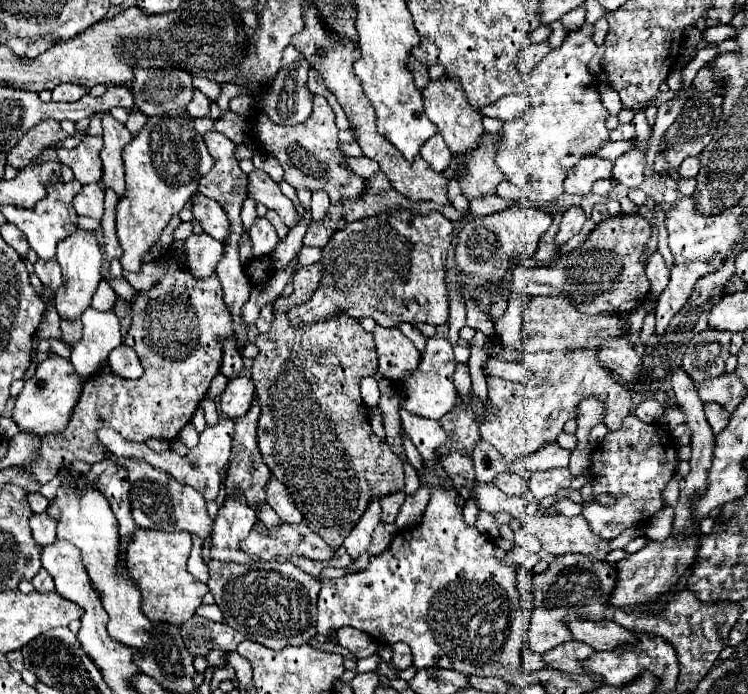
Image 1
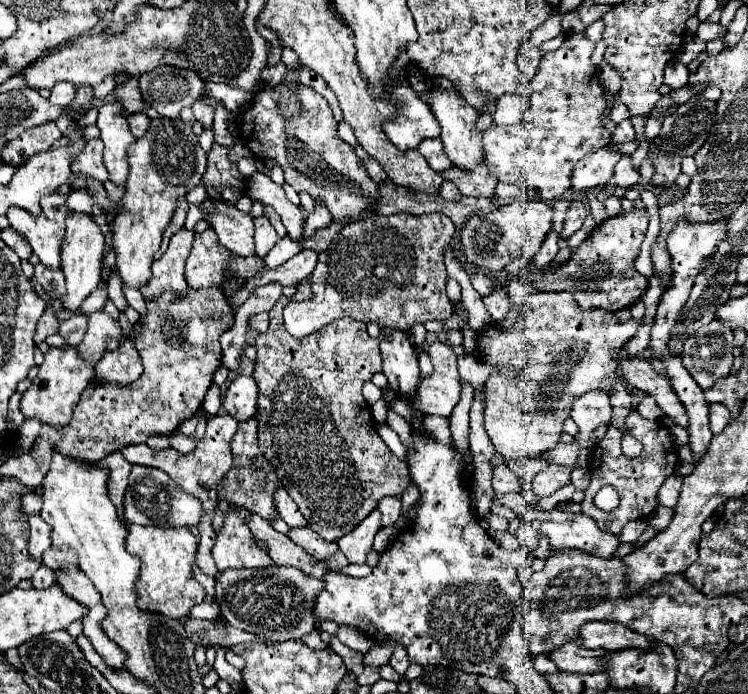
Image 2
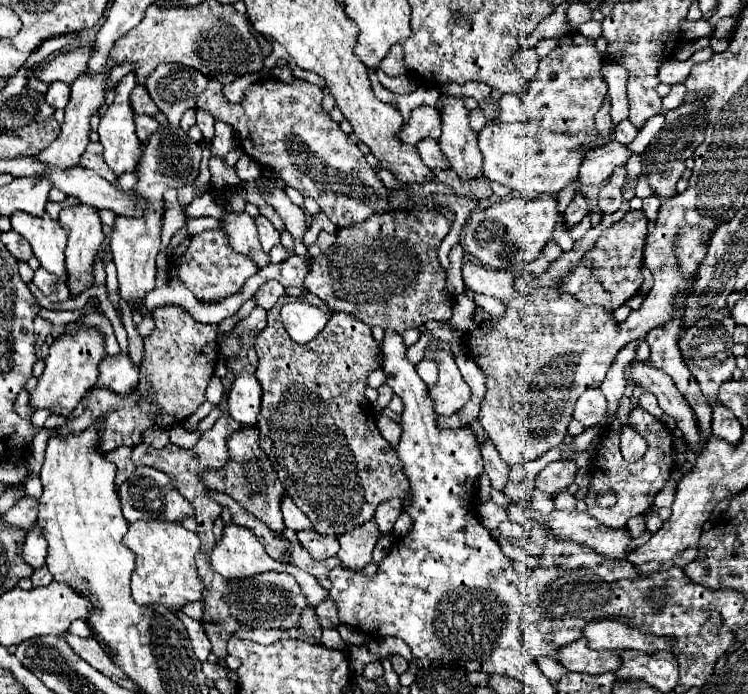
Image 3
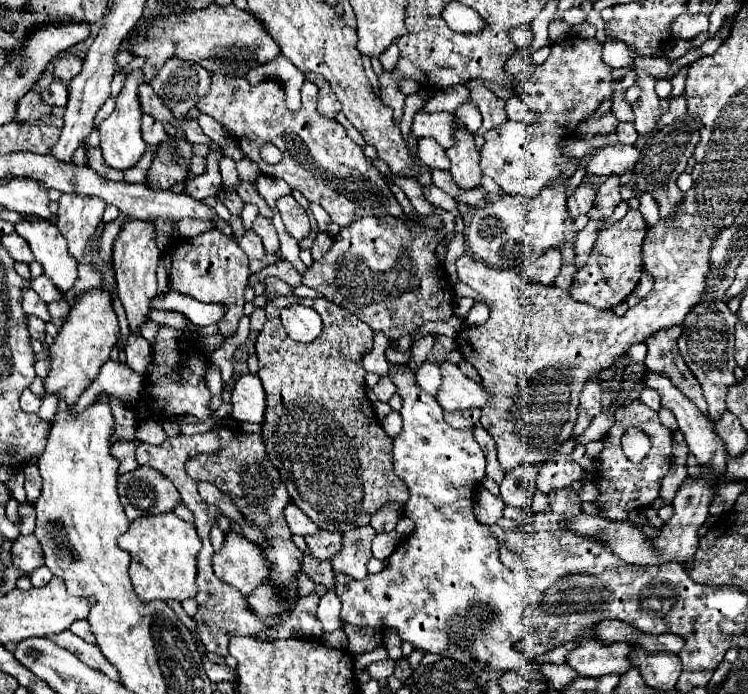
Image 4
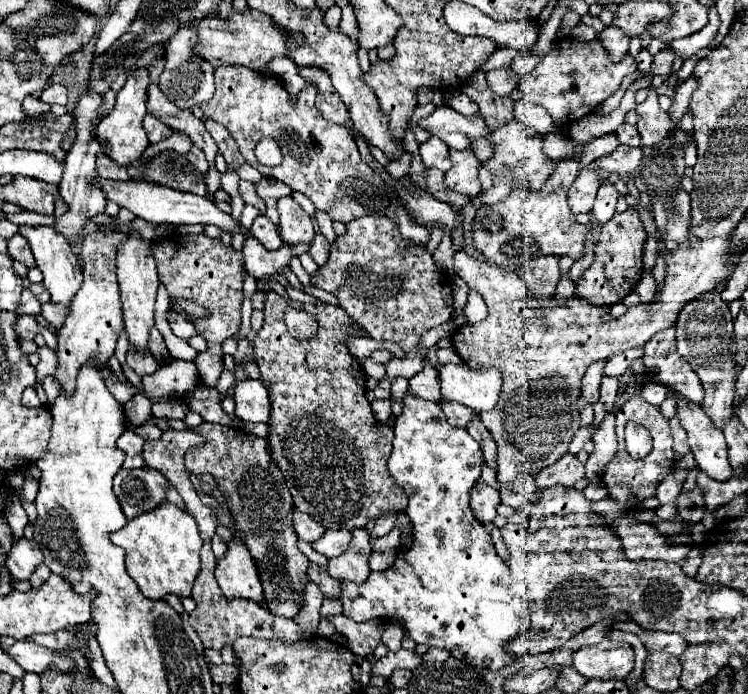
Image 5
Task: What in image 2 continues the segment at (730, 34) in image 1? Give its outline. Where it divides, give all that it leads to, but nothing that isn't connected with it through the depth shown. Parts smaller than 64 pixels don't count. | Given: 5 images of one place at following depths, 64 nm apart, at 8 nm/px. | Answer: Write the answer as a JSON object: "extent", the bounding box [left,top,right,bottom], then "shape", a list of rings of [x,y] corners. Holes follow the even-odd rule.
{"extent":[696,24,728,42],"shape":[[[700,24],[696,38],[708,42],[708,40],[716,40],[716,38],[726,36],[726,32],[728,32],[728,28],[724,28],[722,24]]]}

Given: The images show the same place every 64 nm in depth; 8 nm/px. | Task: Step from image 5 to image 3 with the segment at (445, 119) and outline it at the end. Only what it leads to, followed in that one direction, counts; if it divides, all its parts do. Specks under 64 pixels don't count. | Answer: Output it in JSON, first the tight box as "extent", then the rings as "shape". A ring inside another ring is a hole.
{"extent":[396,106,440,144],"shape":[[[420,106],[414,108],[410,114],[410,120],[402,124],[396,138],[404,144],[418,144],[424,138],[440,138],[440,114],[432,106]]]}

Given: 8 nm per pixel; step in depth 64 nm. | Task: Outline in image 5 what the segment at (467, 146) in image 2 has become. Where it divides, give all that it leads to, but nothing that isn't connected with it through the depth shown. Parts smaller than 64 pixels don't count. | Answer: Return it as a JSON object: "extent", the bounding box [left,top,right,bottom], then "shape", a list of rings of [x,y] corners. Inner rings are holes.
{"extent":[446,148,482,196],"shape":[[[472,148],[450,150],[450,158],[452,158],[452,168],[446,174],[448,188],[466,196],[478,196],[482,190],[478,180],[480,160],[476,158],[474,150]]]}

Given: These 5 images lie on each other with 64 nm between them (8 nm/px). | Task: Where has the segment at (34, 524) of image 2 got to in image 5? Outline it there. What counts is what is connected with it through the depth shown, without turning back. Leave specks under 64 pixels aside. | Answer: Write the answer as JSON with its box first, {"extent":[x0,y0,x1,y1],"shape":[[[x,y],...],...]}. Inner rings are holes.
{"extent":[8,538,44,580],"shape":[[[20,538],[12,544],[8,552],[8,570],[12,572],[14,580],[28,580],[30,574],[36,570],[38,564],[44,562],[44,556],[34,540]]]}

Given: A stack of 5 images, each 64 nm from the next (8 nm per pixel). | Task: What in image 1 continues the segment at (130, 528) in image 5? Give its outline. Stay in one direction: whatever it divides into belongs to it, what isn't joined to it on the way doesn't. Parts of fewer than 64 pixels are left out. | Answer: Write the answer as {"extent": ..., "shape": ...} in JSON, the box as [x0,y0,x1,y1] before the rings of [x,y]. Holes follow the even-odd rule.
{"extent":[126,530,208,626],"shape":[[[136,530],[126,560],[128,572],[142,594],[142,612],[150,620],[162,620],[174,626],[190,620],[196,608],[202,604],[208,586],[198,582],[186,568],[186,560],[192,550],[192,536],[188,532],[164,532],[164,530]]]}

